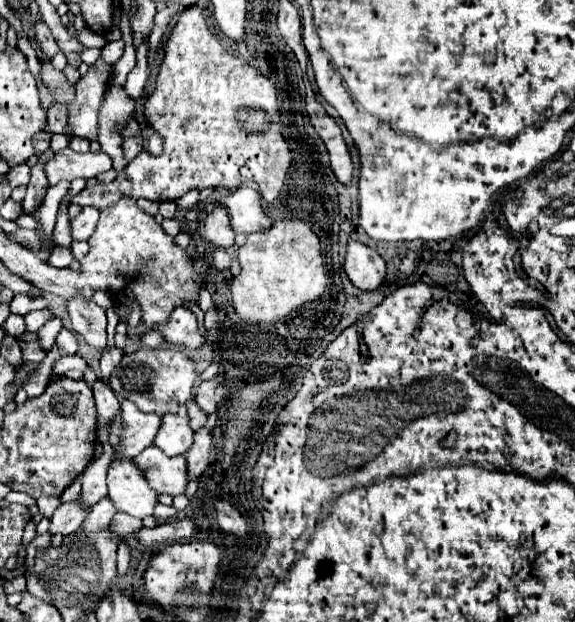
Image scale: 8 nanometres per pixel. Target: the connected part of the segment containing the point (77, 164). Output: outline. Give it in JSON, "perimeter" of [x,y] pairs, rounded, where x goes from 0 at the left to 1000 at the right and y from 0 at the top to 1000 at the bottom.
{"perimeter":[[[120,236],[99,243],[75,268],[85,297],[103,294],[106,288],[165,288],[176,278],[193,272],[193,252],[179,243],[172,246],[134,246]]]}

